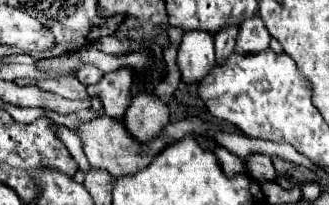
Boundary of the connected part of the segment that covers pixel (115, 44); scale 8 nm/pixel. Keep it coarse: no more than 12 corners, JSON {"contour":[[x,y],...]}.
{"contour":[[117,37],[95,41],[99,51],[109,55],[125,55],[131,49],[129,41]]}

